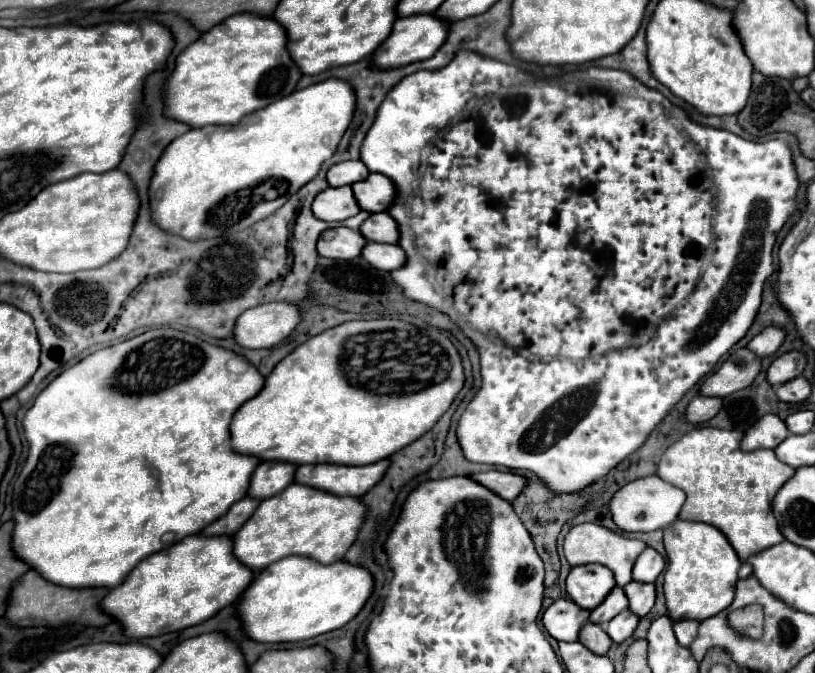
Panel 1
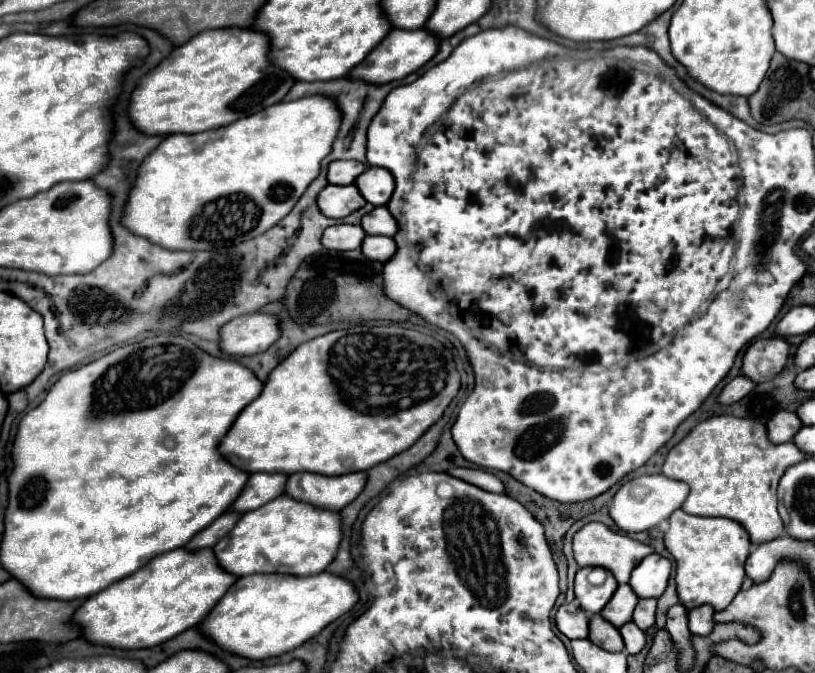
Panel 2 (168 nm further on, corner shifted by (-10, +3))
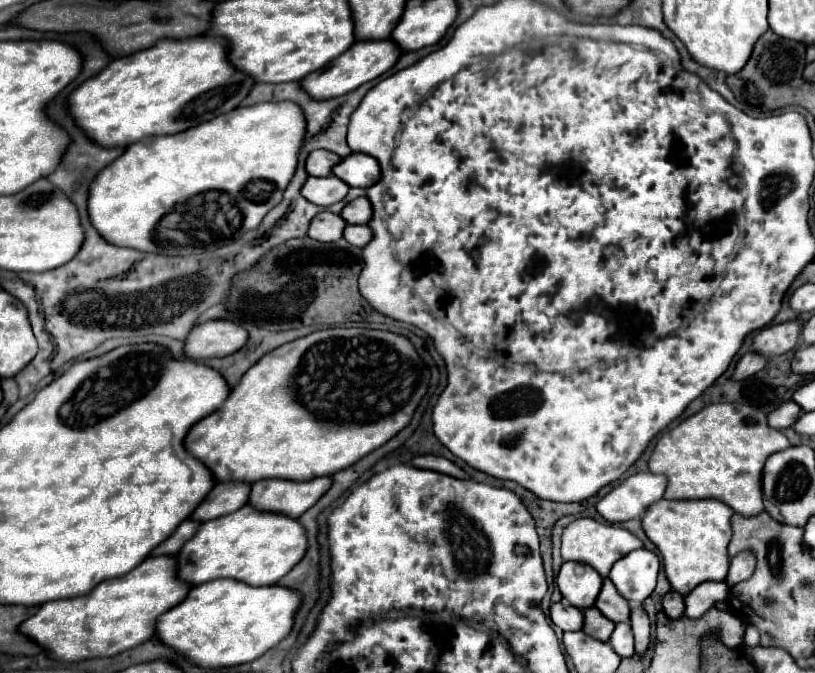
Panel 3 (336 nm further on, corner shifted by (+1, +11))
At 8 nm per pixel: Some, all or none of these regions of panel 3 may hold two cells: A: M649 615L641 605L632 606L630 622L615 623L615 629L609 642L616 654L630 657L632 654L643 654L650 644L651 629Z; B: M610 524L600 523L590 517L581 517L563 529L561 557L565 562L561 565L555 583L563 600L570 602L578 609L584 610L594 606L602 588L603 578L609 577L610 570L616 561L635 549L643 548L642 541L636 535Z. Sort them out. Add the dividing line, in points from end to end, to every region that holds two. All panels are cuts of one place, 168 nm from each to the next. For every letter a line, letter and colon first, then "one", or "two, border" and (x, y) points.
A: two, border (630, 622), (633, 637), (635, 652)
B: two, border (565, 562), (586, 562), (602, 578)

